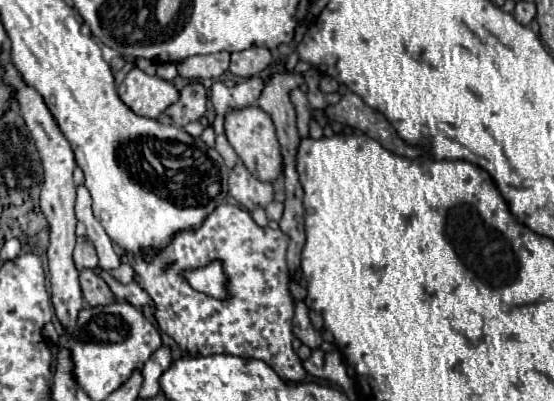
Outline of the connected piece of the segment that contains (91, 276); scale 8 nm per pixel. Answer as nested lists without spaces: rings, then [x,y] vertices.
[[[83,270],[79,280],[81,280],[83,298],[89,306],[103,306],[103,304],[109,304],[113,300],[109,286],[95,270]]]

